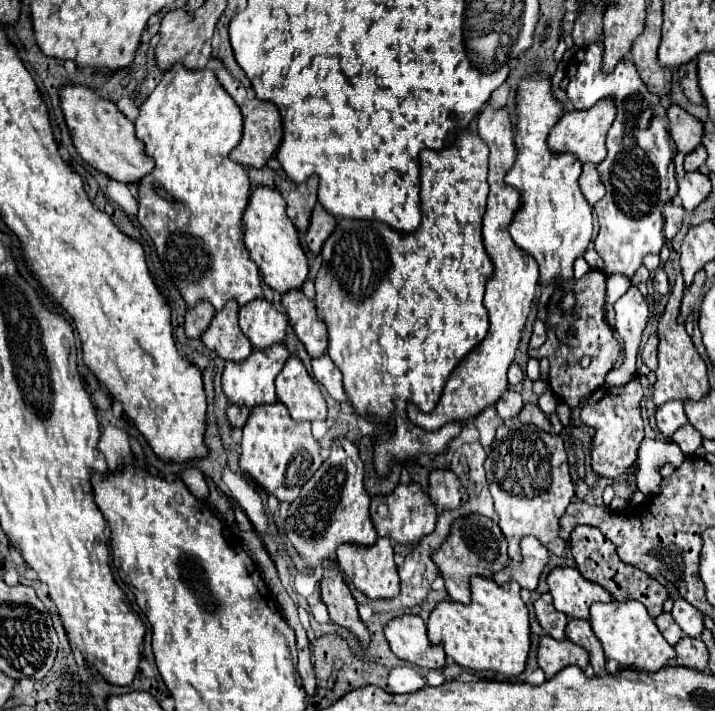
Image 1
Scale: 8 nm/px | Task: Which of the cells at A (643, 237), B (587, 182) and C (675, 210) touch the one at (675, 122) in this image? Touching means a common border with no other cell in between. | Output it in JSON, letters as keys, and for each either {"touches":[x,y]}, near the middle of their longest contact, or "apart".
{"A":{"touches":[667,126]},"B":"apart","C":"apart"}

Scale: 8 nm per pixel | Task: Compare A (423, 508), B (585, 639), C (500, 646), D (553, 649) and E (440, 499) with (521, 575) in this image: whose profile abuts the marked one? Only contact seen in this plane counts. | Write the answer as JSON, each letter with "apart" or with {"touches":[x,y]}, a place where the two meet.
{"A":"apart","B":"apart","C":{"touches":[507,582]},"D":"apart","E":"apart"}

